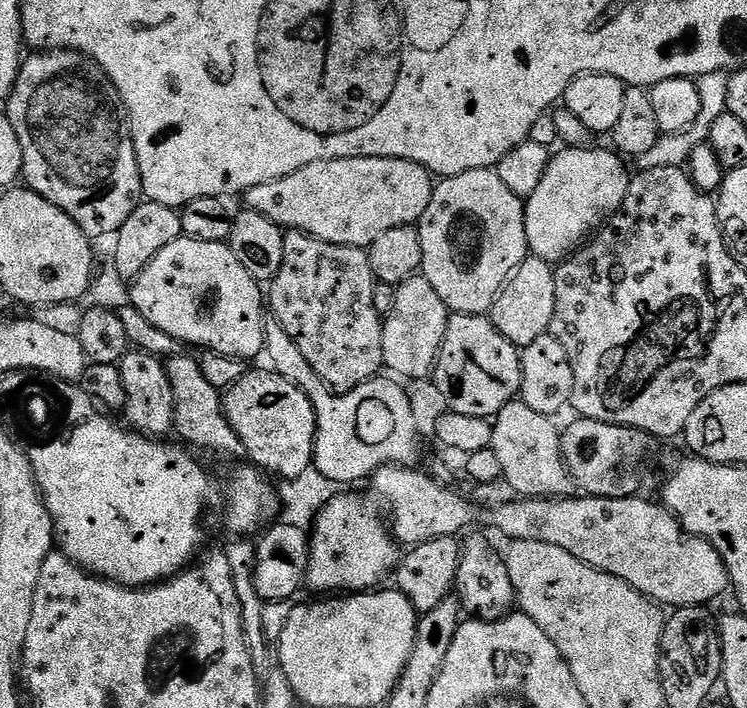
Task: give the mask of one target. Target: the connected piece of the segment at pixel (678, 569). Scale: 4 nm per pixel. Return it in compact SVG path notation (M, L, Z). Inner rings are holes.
M587 494L554 500L517 498L509 504L495 505L489 511L492 513L488 520L502 535L508 536L509 541L550 542L550 546L559 546L561 550L566 550L566 554L574 554L574 558L586 562L586 566L614 574L614 578L622 578L622 582L634 586L634 590L641 592L647 600L668 610L708 606L724 591L727 593L730 588L728 571L718 550L714 550L710 542L685 532L684 527L676 521L676 515L669 512L663 503L640 499L639 495L635 495L606 500Z

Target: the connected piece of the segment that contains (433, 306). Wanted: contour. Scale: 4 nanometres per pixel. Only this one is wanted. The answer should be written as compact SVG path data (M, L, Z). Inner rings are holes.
M417 274L395 285L394 310L383 317L382 354L384 368L397 377L408 380L420 380L423 376L431 377L440 357L440 347L448 329L450 315L447 306L438 298L438 290L422 274Z

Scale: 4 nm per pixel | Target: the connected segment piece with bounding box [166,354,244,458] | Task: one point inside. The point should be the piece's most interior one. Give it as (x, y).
(199, 420)

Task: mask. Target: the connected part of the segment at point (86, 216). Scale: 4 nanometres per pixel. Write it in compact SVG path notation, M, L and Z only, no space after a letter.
M40 50L29 60L27 57L20 65L16 85L8 95L6 115L22 146L23 183L58 206L58 210L70 214L70 218L74 218L77 226L90 238L115 237L126 218L130 218L142 202L144 187L126 106L114 82L110 82L91 56L71 50Z

